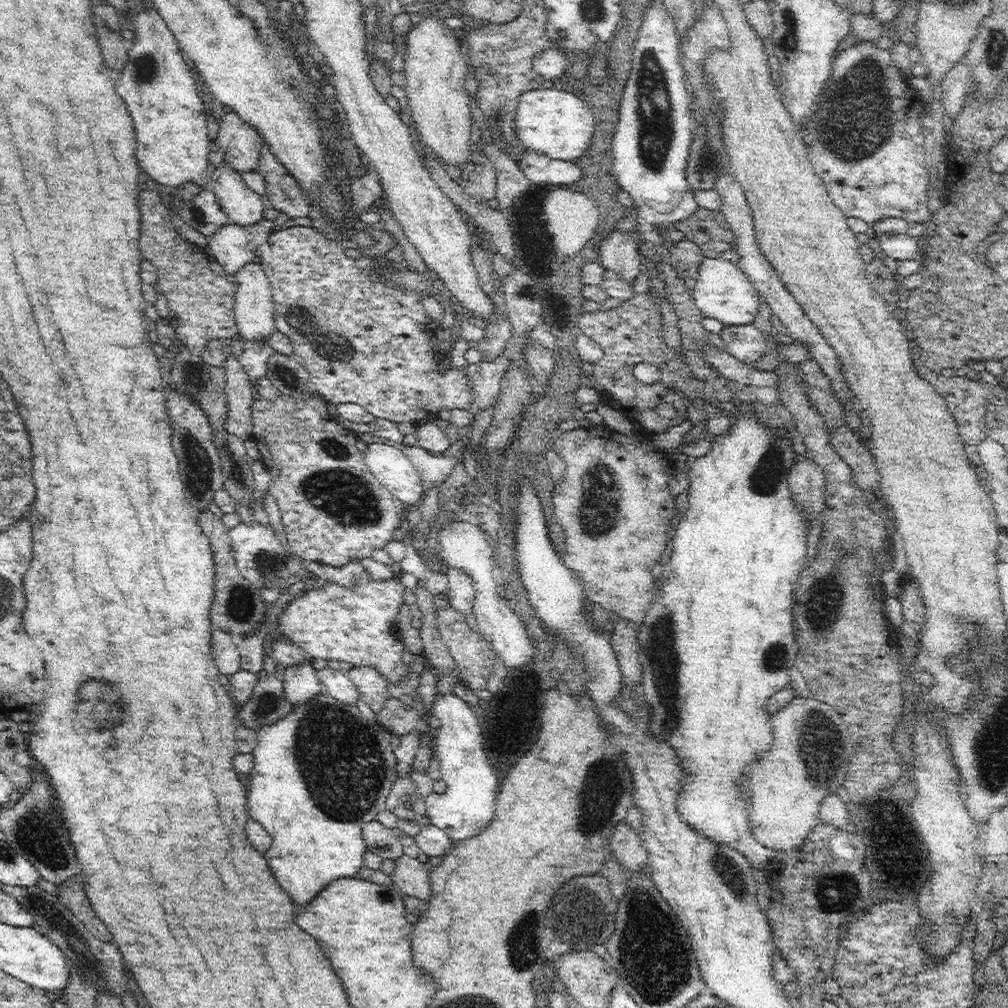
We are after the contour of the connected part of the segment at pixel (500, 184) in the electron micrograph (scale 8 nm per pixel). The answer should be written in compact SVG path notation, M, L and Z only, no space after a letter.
M486 139L482 143L486 156L492 161L497 178L495 184L496 202L498 207L507 209L522 193L532 186L531 180L522 172L512 156L502 154Z

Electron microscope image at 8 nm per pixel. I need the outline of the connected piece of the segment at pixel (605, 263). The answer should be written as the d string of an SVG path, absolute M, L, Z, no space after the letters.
M614 227L600 243L596 260L603 267L616 270L624 279L632 281L640 266L639 243L630 231Z

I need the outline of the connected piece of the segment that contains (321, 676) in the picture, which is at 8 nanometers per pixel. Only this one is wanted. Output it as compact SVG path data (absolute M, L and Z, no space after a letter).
M326 667L316 671L316 676L326 696L352 708L360 704L360 695L347 672Z

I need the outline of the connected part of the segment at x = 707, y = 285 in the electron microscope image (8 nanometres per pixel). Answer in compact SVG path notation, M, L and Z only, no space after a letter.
M704 258L698 264L694 300L704 316L716 318L725 325L752 323L762 308L760 293L748 275L737 264L722 258Z

